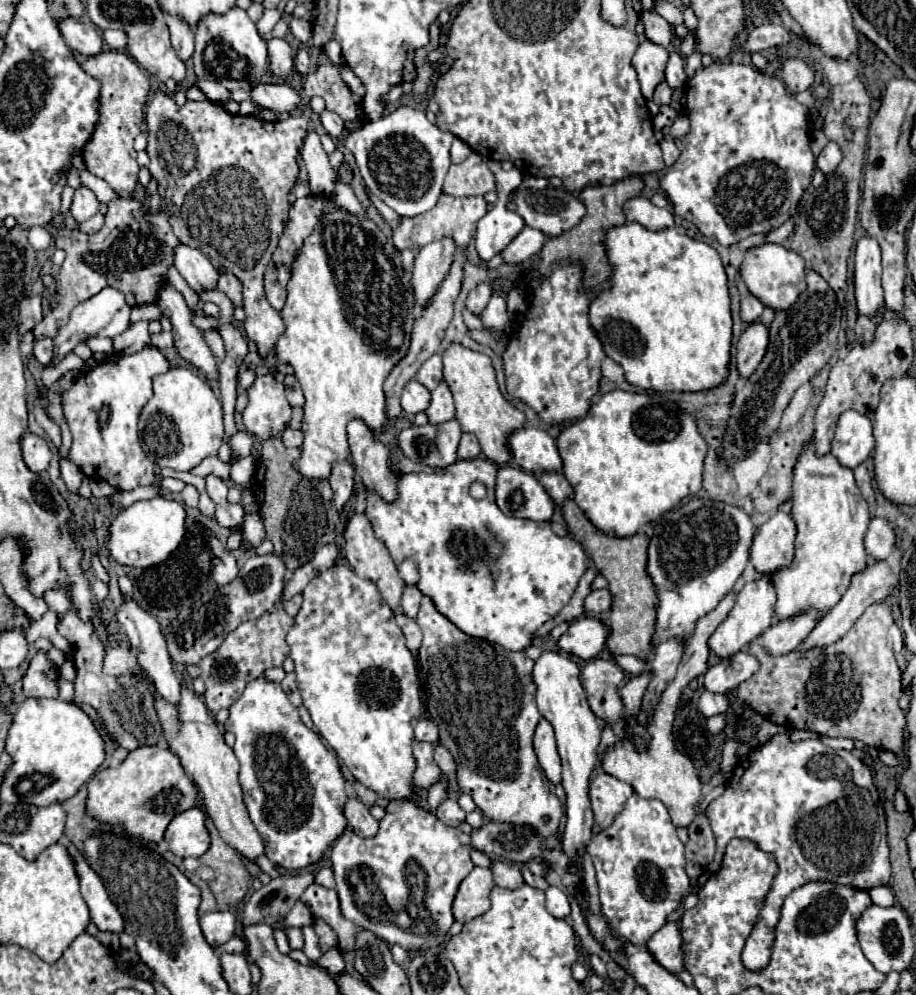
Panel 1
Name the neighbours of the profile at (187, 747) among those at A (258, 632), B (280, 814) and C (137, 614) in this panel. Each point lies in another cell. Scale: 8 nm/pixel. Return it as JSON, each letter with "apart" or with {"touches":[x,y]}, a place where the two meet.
{"A":{"touches":[206,706]},"B":{"touches":[244,801]},"C":{"touches":[167,700]}}

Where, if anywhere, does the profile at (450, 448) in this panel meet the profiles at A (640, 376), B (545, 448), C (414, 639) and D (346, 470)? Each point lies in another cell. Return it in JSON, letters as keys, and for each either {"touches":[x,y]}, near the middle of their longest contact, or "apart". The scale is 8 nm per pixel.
{"A":"apart","B":"apart","C":"apart","D":"apart"}

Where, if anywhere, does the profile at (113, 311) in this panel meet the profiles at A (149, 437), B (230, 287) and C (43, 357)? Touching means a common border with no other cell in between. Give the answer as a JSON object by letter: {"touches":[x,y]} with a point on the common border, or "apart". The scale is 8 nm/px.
{"A":"apart","B":"apart","C":{"touches":[53,350]}}

